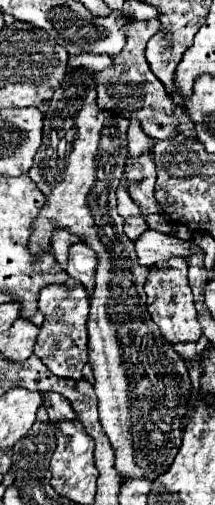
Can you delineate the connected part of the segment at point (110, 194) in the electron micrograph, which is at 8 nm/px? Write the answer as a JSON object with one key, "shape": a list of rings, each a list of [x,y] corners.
{"shape":[[[76,69],[70,71],[62,87],[54,93],[50,101],[50,111],[44,115],[44,137],[42,145],[34,157],[34,165],[28,171],[30,179],[46,195],[46,203],[38,213],[32,235],[30,235],[30,253],[40,255],[50,251],[50,237],[54,229],[68,229],[84,238],[84,243],[98,253],[96,269],[96,287],[90,295],[88,315],[88,357],[96,375],[96,395],[98,395],[98,413],[102,417],[104,433],[108,435],[116,451],[116,469],[122,479],[156,479],[174,461],[180,443],[182,443],[182,419],[186,415],[186,401],[190,397],[190,379],[178,369],[186,369],[184,359],[164,341],[158,331],[158,325],[150,319],[146,309],[144,281],[148,275],[146,267],[136,263],[134,243],[124,235],[124,219],[116,211],[116,187],[122,179],[128,143],[126,143],[128,121],[108,111],[96,107],[96,91],[92,71]]]}

